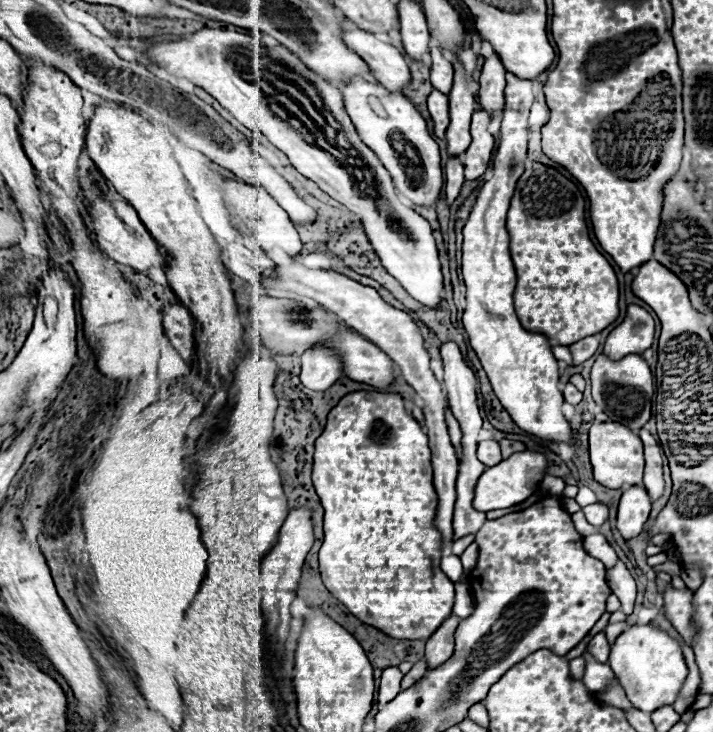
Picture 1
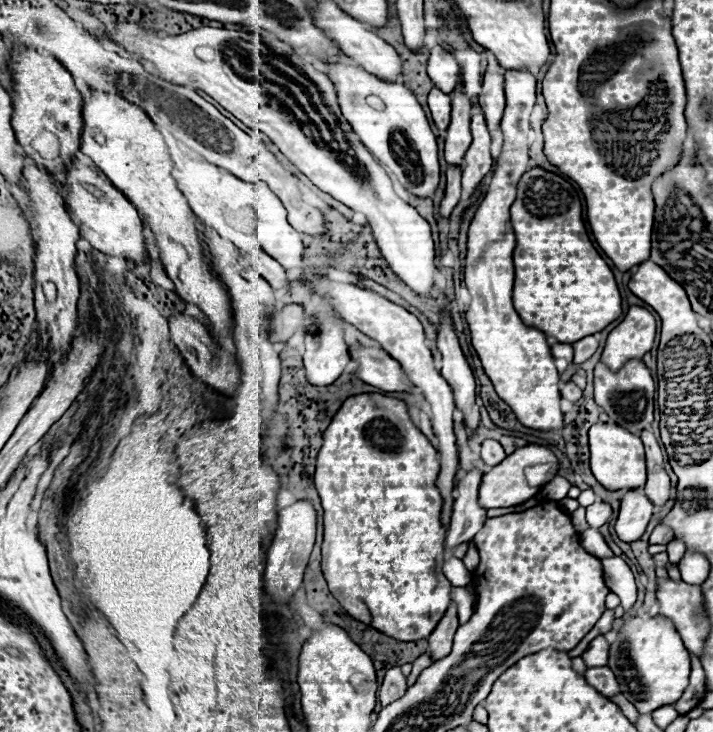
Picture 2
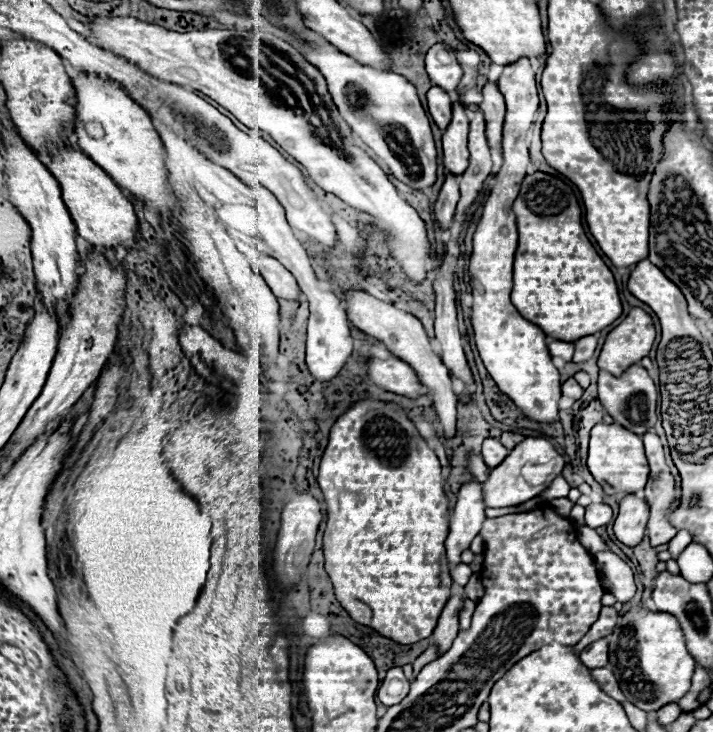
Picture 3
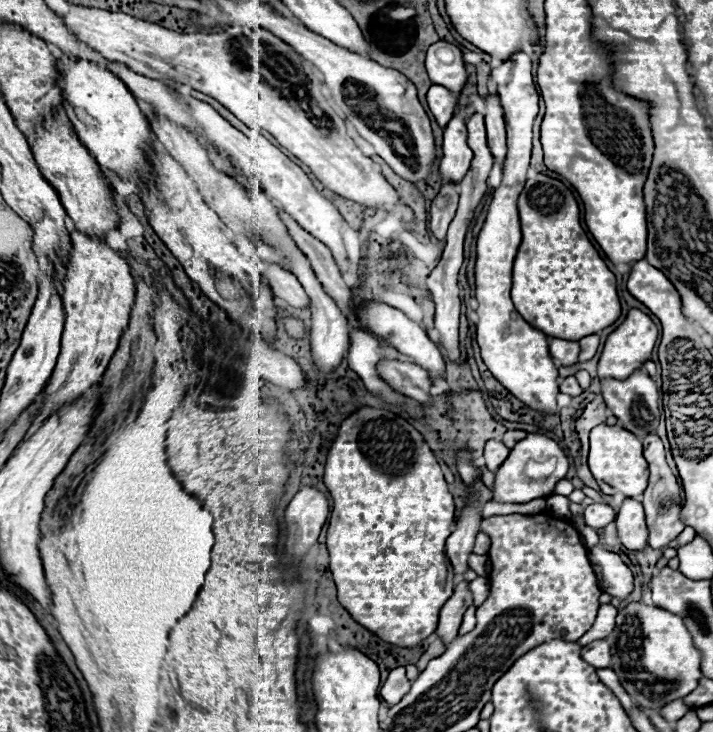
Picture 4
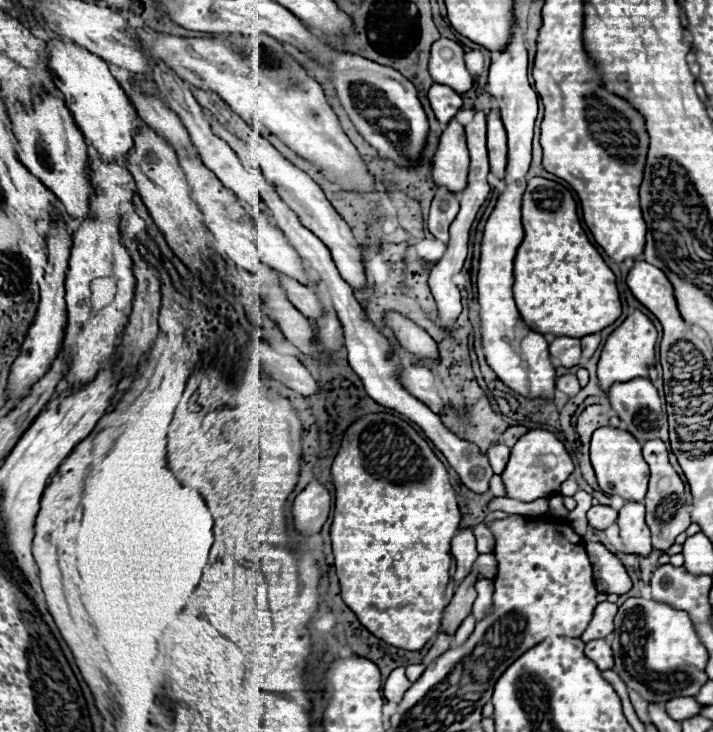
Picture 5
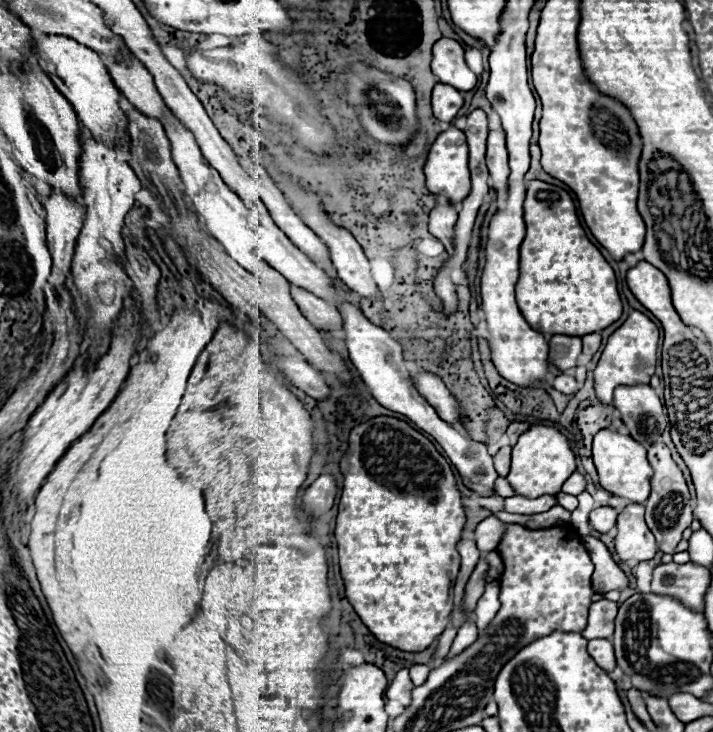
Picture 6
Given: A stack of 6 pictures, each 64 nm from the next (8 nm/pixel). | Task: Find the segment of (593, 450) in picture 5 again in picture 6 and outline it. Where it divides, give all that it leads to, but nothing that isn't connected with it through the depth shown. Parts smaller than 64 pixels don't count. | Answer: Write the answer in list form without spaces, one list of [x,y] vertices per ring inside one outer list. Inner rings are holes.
[[[600,430],[594,436],[594,446],[592,446],[592,458],[598,468],[598,478],[600,486],[616,496],[628,498],[634,504],[644,504],[650,496],[650,480],[652,480],[652,466],[646,458],[646,448],[636,442],[632,436],[624,436],[614,430]]]

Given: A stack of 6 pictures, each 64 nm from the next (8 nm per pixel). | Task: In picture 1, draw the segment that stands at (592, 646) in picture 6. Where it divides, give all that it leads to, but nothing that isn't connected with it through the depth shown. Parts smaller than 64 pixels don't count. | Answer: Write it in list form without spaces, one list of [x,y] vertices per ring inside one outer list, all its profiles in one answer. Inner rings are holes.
[[[604,632],[596,634],[596,636],[590,640],[590,644],[588,644],[588,652],[590,652],[590,656],[592,656],[596,662],[600,662],[600,664],[606,664],[606,660],[608,660],[608,654],[610,654],[610,644],[606,642],[606,636],[604,636]]]

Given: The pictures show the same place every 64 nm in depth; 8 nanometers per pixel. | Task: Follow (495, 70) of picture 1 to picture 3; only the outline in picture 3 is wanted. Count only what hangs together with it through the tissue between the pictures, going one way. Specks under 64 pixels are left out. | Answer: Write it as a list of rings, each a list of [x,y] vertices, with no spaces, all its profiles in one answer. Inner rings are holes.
[[[496,84],[484,86],[484,102],[480,104],[480,110],[486,116],[486,136],[490,148],[502,150],[502,124],[504,124],[504,96],[500,94]]]

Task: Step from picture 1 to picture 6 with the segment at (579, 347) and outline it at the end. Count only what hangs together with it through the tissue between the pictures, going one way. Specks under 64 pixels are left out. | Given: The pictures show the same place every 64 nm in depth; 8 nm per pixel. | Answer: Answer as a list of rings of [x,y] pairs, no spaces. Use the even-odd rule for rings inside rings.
[[[600,334],[582,336],[582,342],[584,342],[584,354],[586,356],[592,356],[600,348]]]

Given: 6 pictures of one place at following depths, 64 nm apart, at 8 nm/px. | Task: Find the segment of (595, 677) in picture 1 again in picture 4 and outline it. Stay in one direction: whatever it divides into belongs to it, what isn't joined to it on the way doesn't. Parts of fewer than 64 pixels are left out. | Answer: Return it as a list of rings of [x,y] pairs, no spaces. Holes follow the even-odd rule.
[[[606,668],[606,670],[598,670],[598,676],[600,676],[600,680],[620,698],[620,702],[622,702],[622,706],[624,706],[624,710],[628,712],[628,716],[630,716],[630,708],[632,708],[632,700],[630,700],[630,696],[628,696],[628,692],[622,688],[622,684],[620,684],[620,680],[618,680],[618,676],[610,670],[610,668]]]

